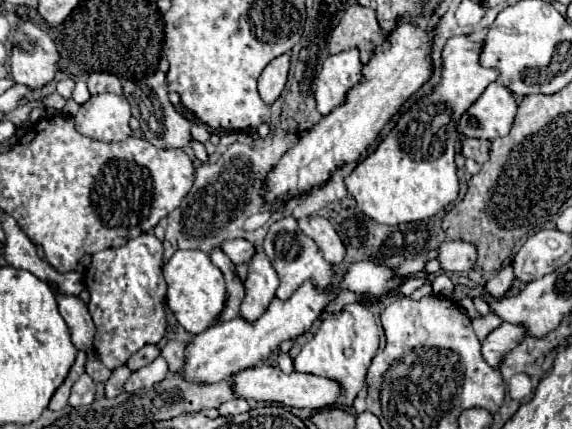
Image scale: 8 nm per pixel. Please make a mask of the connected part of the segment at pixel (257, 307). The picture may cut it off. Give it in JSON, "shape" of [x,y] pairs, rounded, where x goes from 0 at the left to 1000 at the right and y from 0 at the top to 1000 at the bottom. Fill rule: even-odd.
{"shape":[[[460,583],[446,587],[439,606],[432,606],[432,653],[428,653],[428,695],[421,709],[421,737],[435,751],[449,746],[488,667],[488,648],[481,625]]]}

